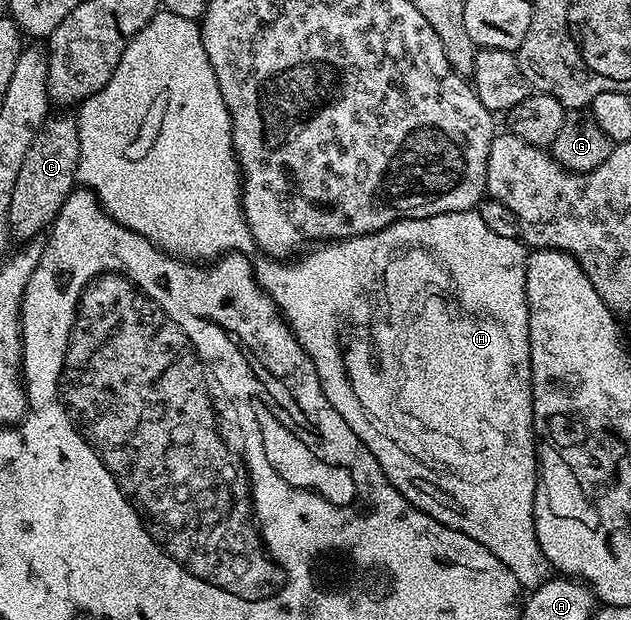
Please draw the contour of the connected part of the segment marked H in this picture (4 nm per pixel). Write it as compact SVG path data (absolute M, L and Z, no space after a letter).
M473 209L458 213L438 213L434 217L422 217L421 219L399 219L396 223L391 223L386 229L375 231L369 235L321 242L319 245L313 246L307 253L301 254L299 256L300 263L260 257L260 260L258 258L255 260L254 274L256 282L271 297L277 311L283 315L284 322L287 323L288 330L298 341L298 345L302 345L302 349L308 354L310 361L314 361L314 369L318 373L320 387L326 393L326 401L330 401L330 405L334 405L334 409L338 409L338 413L342 413L342 421L346 421L346 425L350 425L350 429L354 429L354 433L358 433L358 437L364 442L366 449L370 449L370 453L374 453L378 465L382 465L382 473L386 473L386 477L392 482L394 489L398 489L398 493L402 493L402 497L406 497L406 501L417 507L419 511L434 517L434 521L438 521L450 529L458 529L458 533L466 533L466 537L478 541L478 545L486 545L486 549L490 549L490 553L494 553L494 557L498 557L498 561L502 561L502 565L506 565L506 569L510 573L514 573L521 588L531 589L541 587L549 579L550 568L546 561L546 553L542 553L542 545L538 545L538 537L534 529L538 443L534 438L532 429L532 391L530 388L530 364L528 362L528 298L526 297L526 265L528 261L525 244L519 238L513 237L511 239L510 236L495 231L478 212L479 210Z

